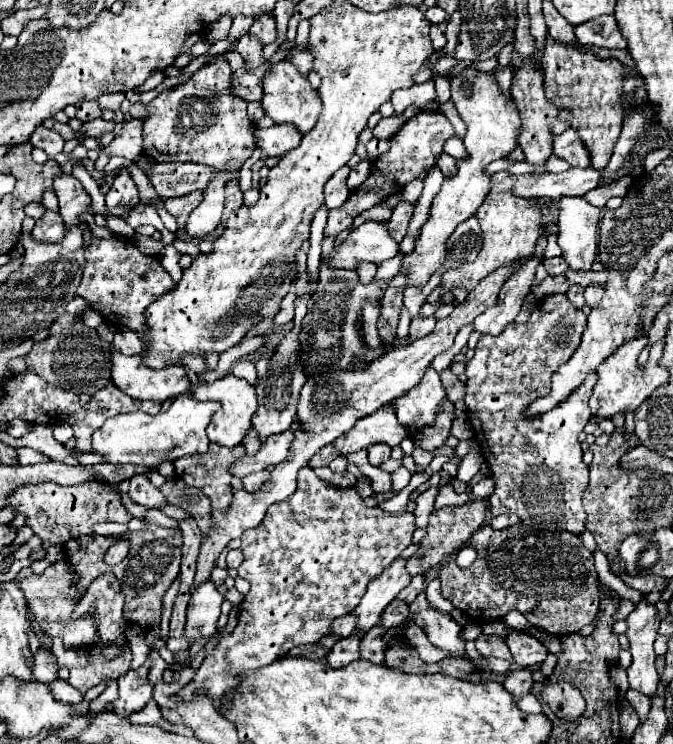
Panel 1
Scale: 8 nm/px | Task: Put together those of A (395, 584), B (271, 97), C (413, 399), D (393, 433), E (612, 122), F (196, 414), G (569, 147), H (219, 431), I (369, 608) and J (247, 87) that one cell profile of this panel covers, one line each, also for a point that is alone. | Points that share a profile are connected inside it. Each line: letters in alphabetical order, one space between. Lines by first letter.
A I
B
C
D
E
F
G
H
J

